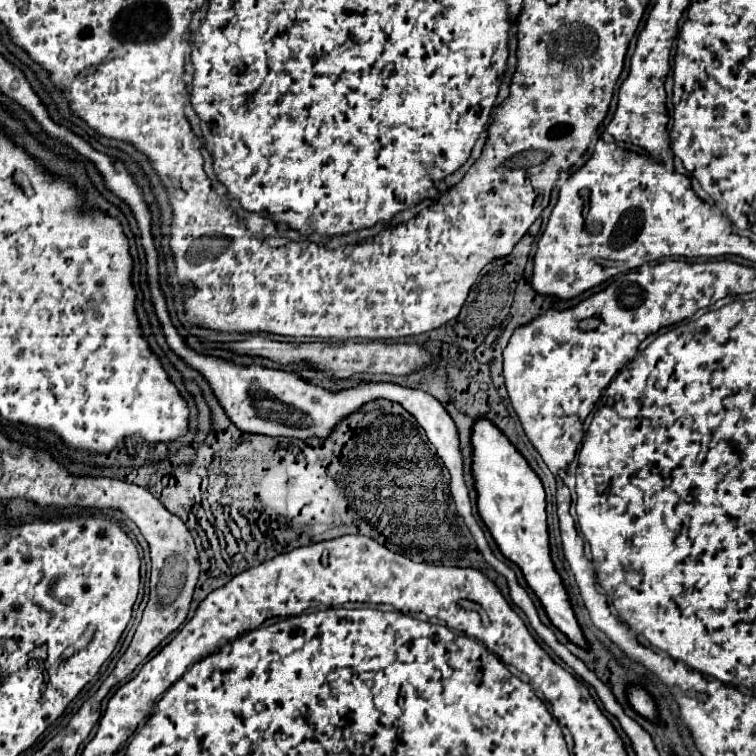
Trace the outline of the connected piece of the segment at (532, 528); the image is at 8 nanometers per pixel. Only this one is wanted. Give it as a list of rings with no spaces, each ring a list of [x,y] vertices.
[[[480,419],[474,425],[472,449],[474,449],[472,471],[476,479],[478,511],[482,521],[490,529],[502,555],[520,567],[528,587],[540,599],[550,623],[556,629],[560,629],[570,643],[588,649],[584,633],[570,607],[568,593],[550,559],[548,527],[546,527],[546,495],[538,475],[530,469],[530,465],[516,451],[516,447],[486,419]]]

